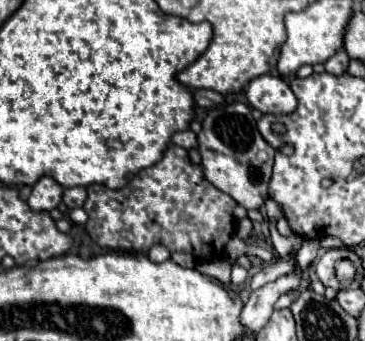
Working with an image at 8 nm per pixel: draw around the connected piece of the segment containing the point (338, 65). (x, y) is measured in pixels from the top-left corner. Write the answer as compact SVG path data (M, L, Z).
M339 49L339 53L335 53L335 55L325 63L325 69L327 69L327 73L341 75L341 73L347 71L347 65L349 65L349 55L345 53L345 49Z

